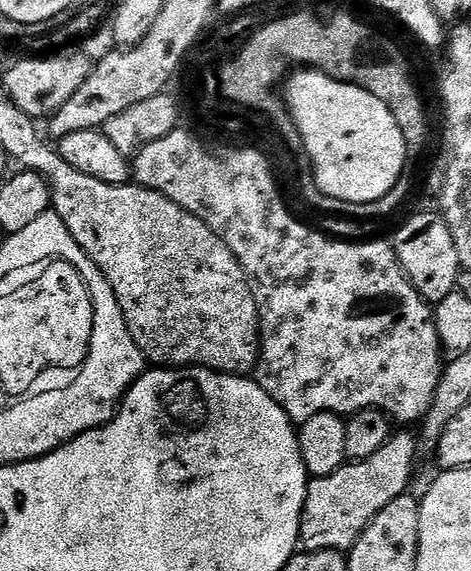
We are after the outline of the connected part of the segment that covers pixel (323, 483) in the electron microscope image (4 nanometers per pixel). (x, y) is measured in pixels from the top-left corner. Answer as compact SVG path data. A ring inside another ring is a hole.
M410 429L391 434L390 440L372 457L347 461L331 475L319 475L306 484L306 500L298 534L307 551L349 552L367 525L392 501L407 494L406 486L414 475L420 439Z

